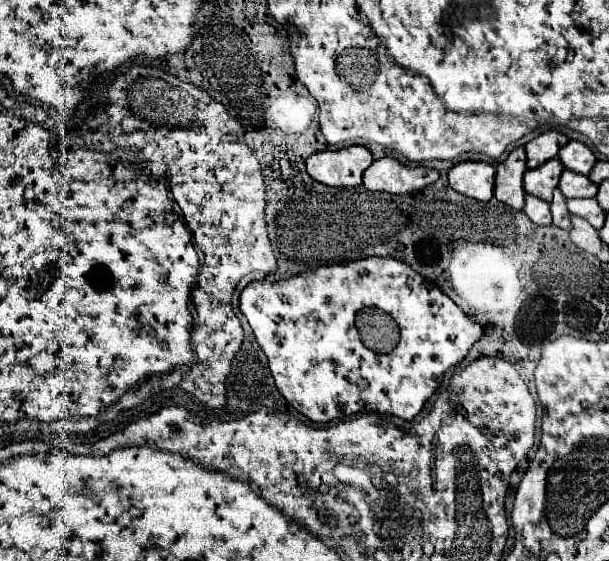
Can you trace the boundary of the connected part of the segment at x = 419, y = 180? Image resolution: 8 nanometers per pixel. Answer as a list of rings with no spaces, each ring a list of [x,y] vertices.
[[[395,158],[375,160],[363,172],[363,186],[367,190],[379,190],[389,194],[411,194],[433,184],[439,178],[437,170],[431,168],[409,168]]]

